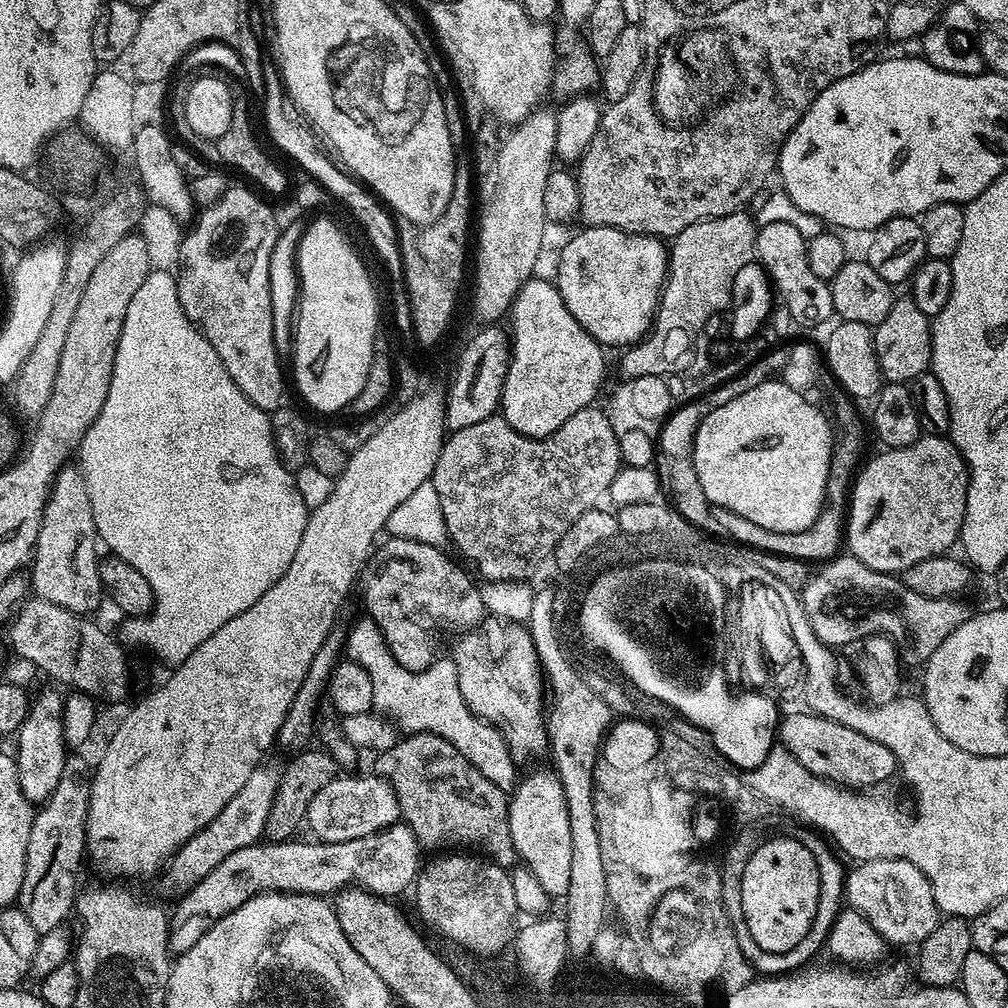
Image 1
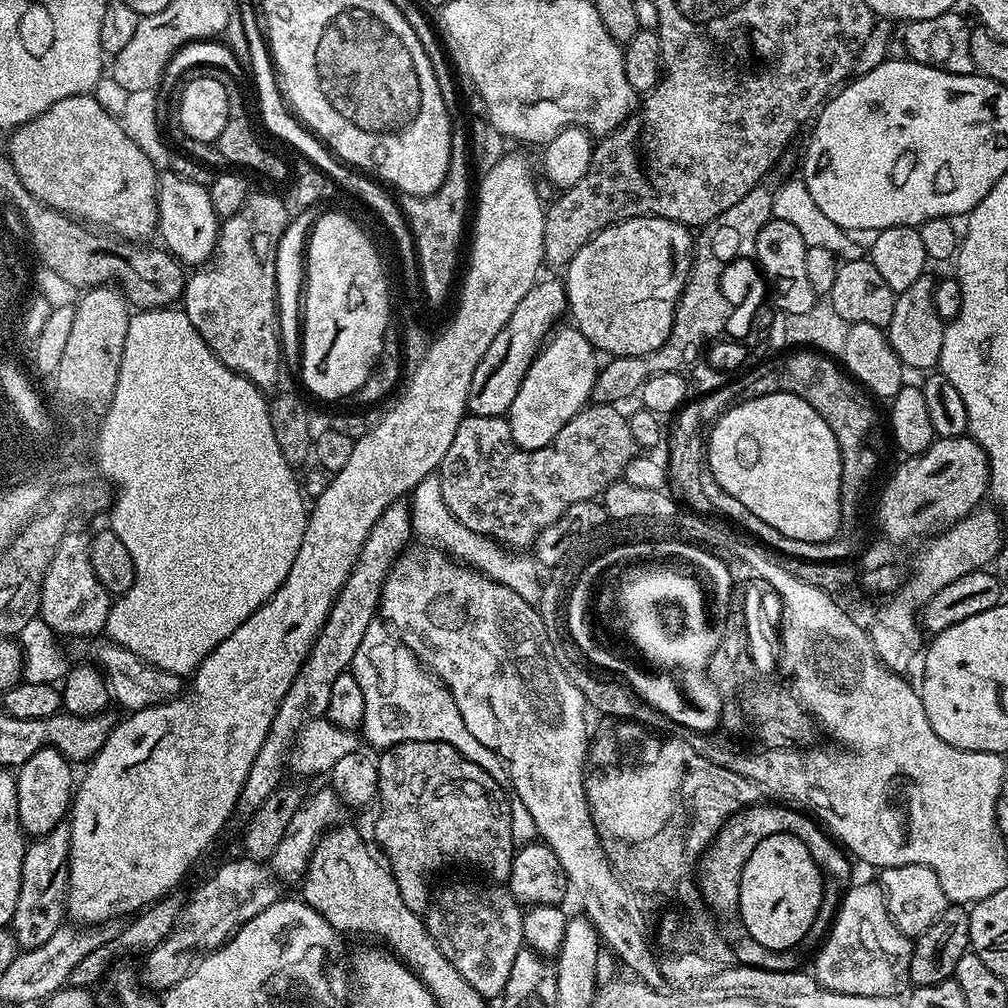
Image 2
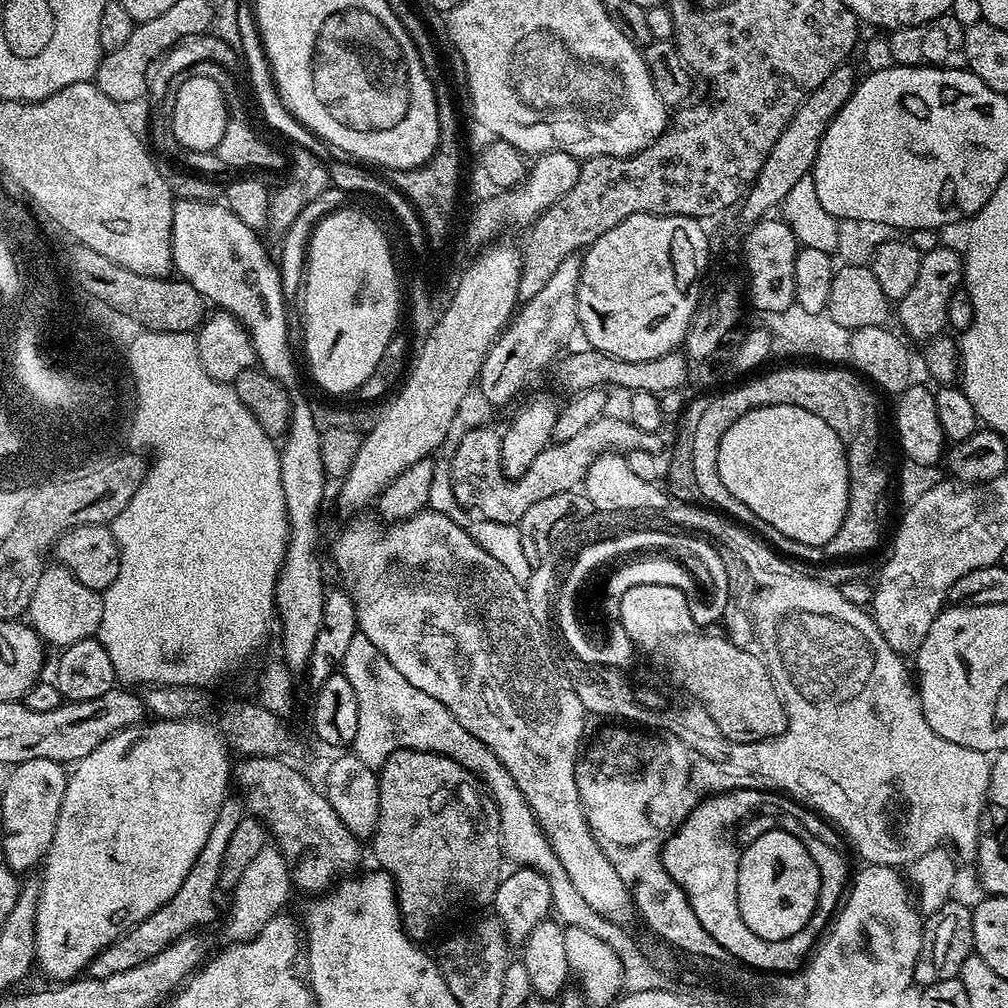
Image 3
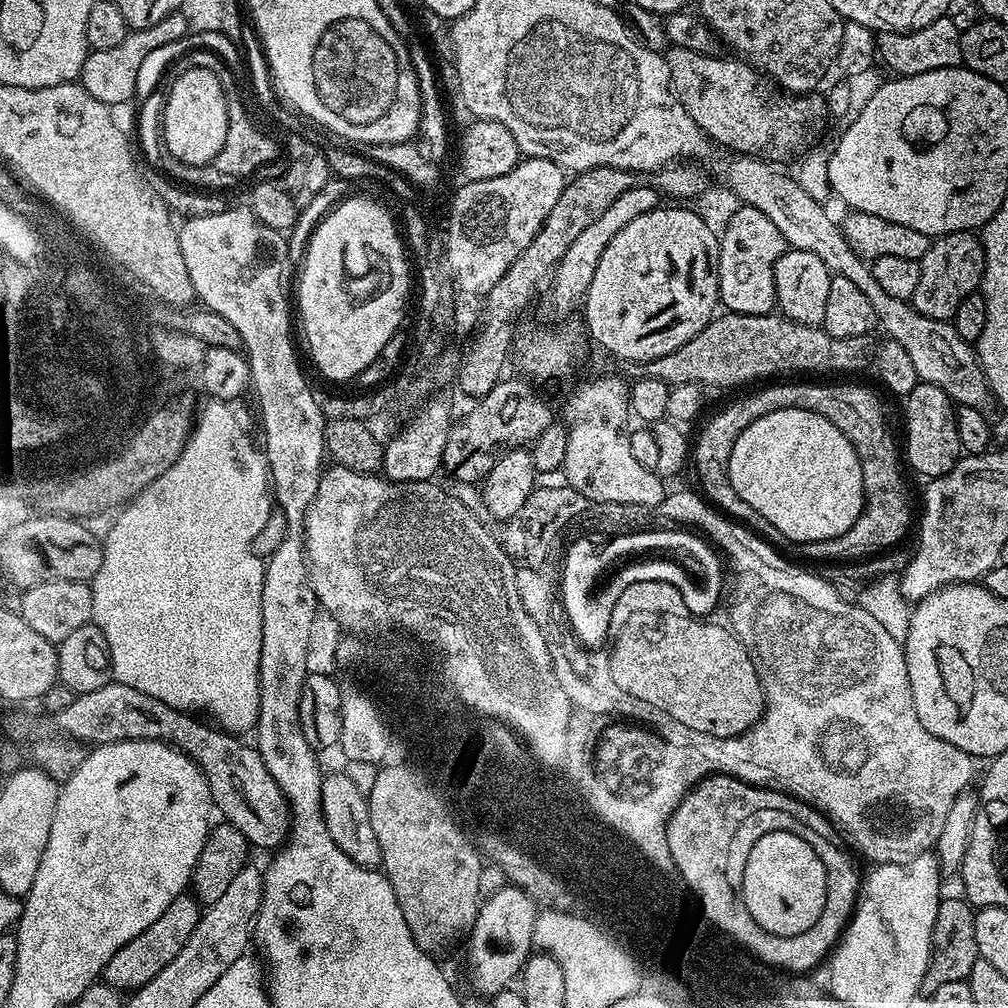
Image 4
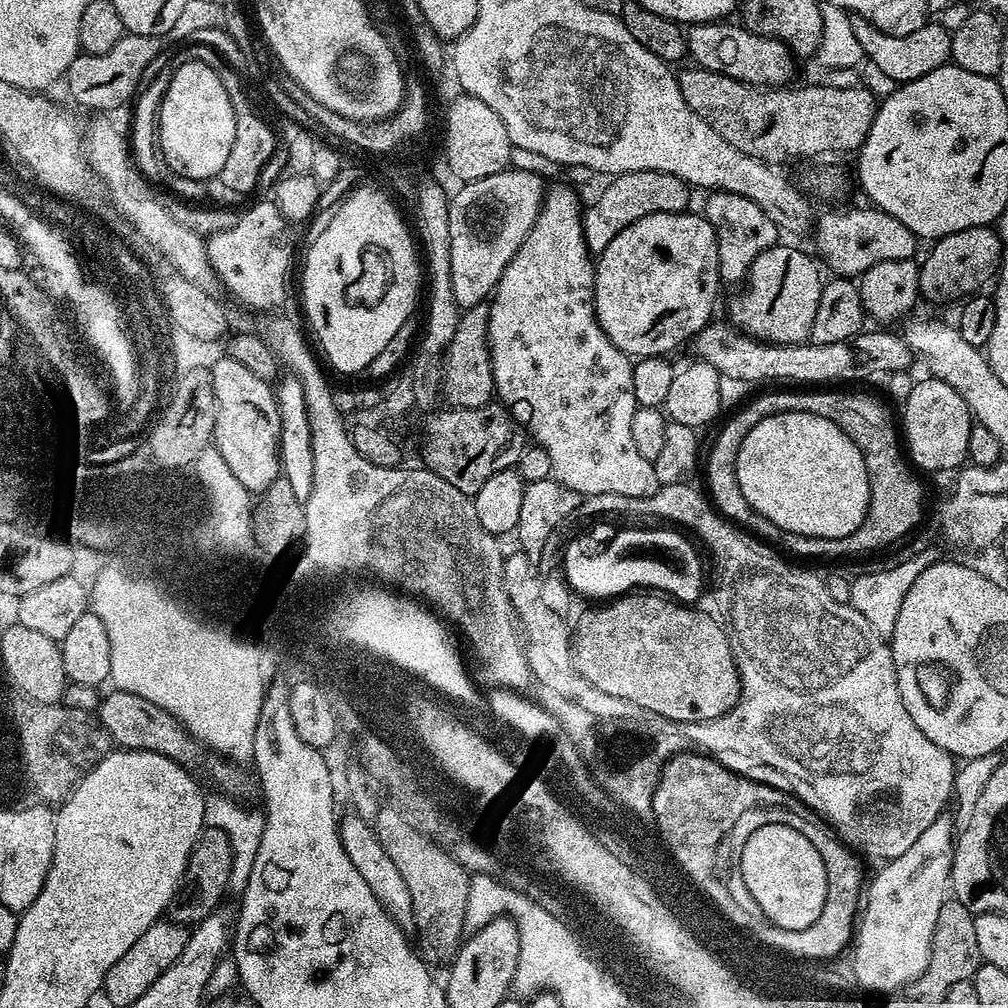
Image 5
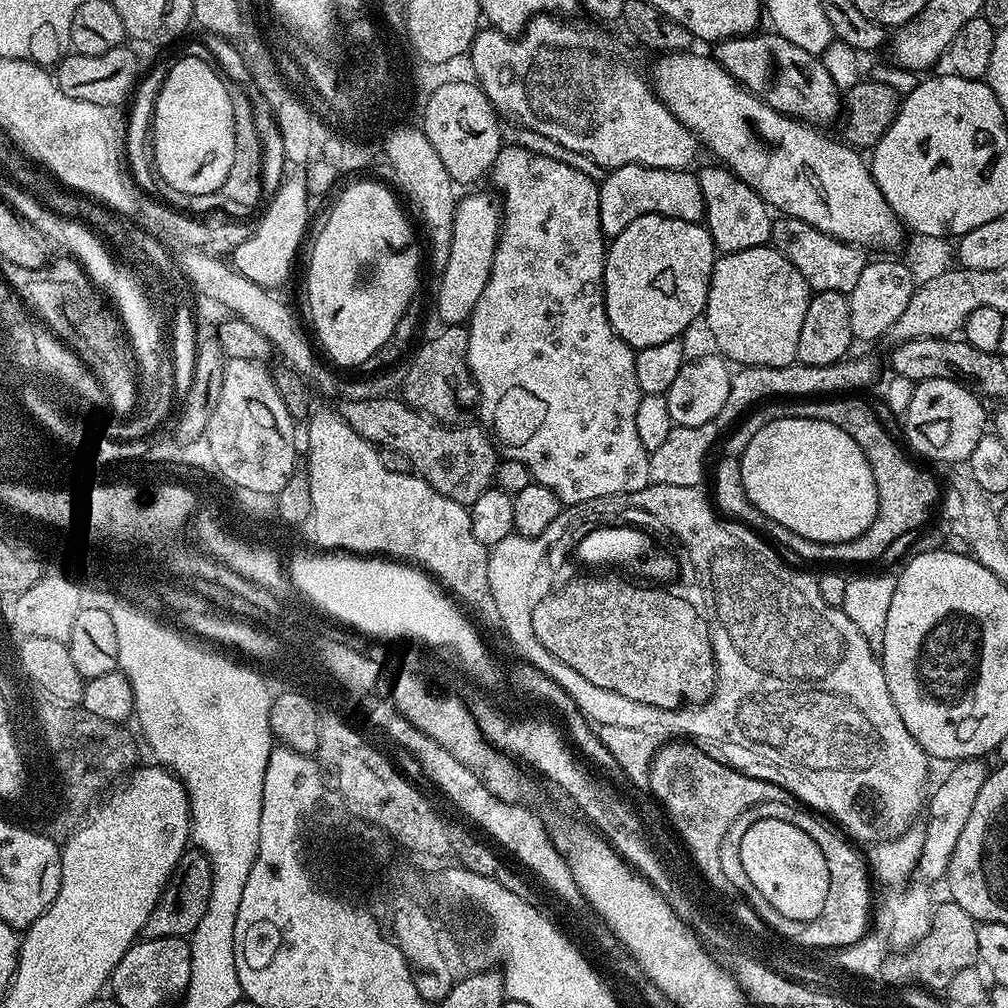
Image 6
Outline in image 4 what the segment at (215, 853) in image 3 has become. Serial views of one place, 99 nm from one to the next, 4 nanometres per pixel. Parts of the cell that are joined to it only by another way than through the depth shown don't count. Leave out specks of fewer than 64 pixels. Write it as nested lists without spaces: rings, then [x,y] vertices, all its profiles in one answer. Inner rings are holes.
[[[191,894],[174,898],[174,902],[162,910],[162,918],[146,926],[138,938],[130,938],[130,942],[126,942],[126,946],[122,946],[122,950],[118,950],[110,962],[106,962],[102,973],[103,983],[117,990],[135,990],[146,986],[154,974],[162,974],[162,970],[166,970],[166,966],[178,958],[178,950],[186,946],[186,938],[190,938],[190,934],[194,934],[194,926],[198,926],[201,911],[201,905]]]

